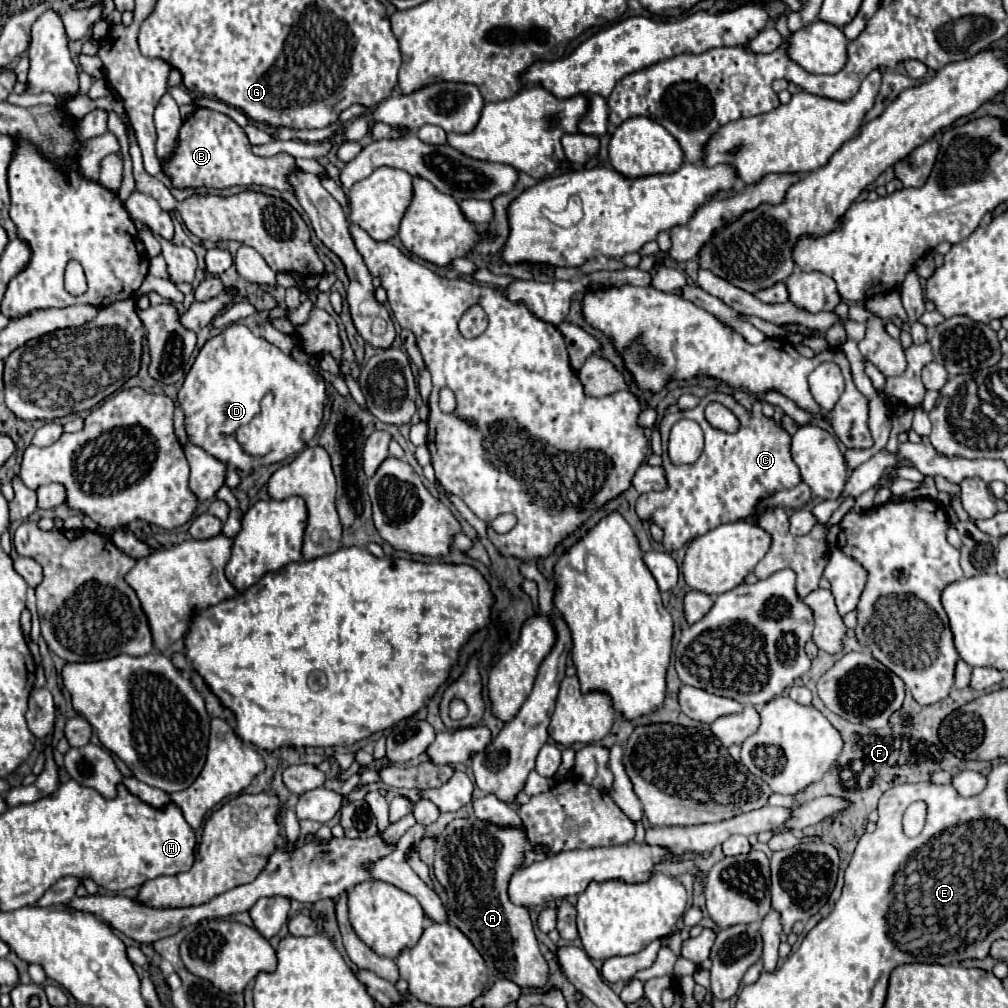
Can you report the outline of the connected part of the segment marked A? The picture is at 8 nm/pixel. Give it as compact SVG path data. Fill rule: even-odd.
M454 819L444 831L436 837L436 857L434 857L434 877L446 891L446 911L448 923L456 925L478 949L484 957L486 967L500 979L510 979L524 989L544 987L548 979L548 965L538 949L538 941L532 929L528 907L516 907L508 899L508 879L524 865L526 853L526 829L512 827L496 827L494 823L484 823L480 819Z

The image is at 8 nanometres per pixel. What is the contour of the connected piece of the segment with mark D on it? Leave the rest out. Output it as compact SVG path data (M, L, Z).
M232 325L206 341L200 349L182 389L178 391L178 405L186 415L186 433L192 445L202 447L226 465L250 473L256 467L284 461L308 445L324 419L328 389L326 379L312 363L300 363L292 355L284 355L278 347L264 337L256 337L244 325Z

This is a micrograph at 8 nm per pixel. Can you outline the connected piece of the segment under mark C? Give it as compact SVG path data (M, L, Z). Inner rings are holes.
M710 393L702 397L700 403L690 411L676 411L664 415L658 429L662 433L662 467L666 471L668 485L662 491L650 491L640 495L636 503L636 513L642 521L654 521L664 529L662 543L668 551L682 547L696 535L704 535L704 531L712 531L712 527L718 527L720 523L732 523L750 517L762 497L780 489L792 489L802 481L800 471L790 457L788 431L774 419L766 417L762 413L762 405L754 405L750 411L746 411L730 395ZM710 401L726 405L740 419L742 425L738 433L720 433L718 429L708 425L708 421L704 419L704 407ZM682 417L696 421L706 435L704 453L696 463L688 465L688 469L676 469L666 453L668 433L672 425Z

